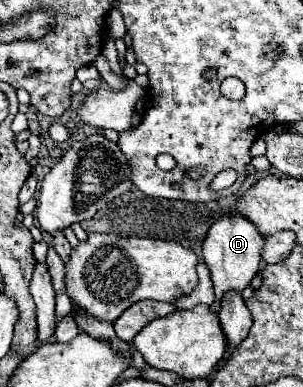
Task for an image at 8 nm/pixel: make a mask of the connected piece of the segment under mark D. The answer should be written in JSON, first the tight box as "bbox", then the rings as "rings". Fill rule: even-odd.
{"bbox":[203,215,265,313],"rings":[[[233,215],[233,217],[219,217],[217,221],[213,221],[203,241],[203,261],[211,269],[211,281],[215,289],[215,303],[209,305],[213,313],[221,309],[221,301],[227,291],[241,293],[251,283],[251,279],[257,275],[259,263],[261,263],[263,241],[265,239],[259,235],[257,227],[251,225],[251,221],[247,221],[245,217]]]}

